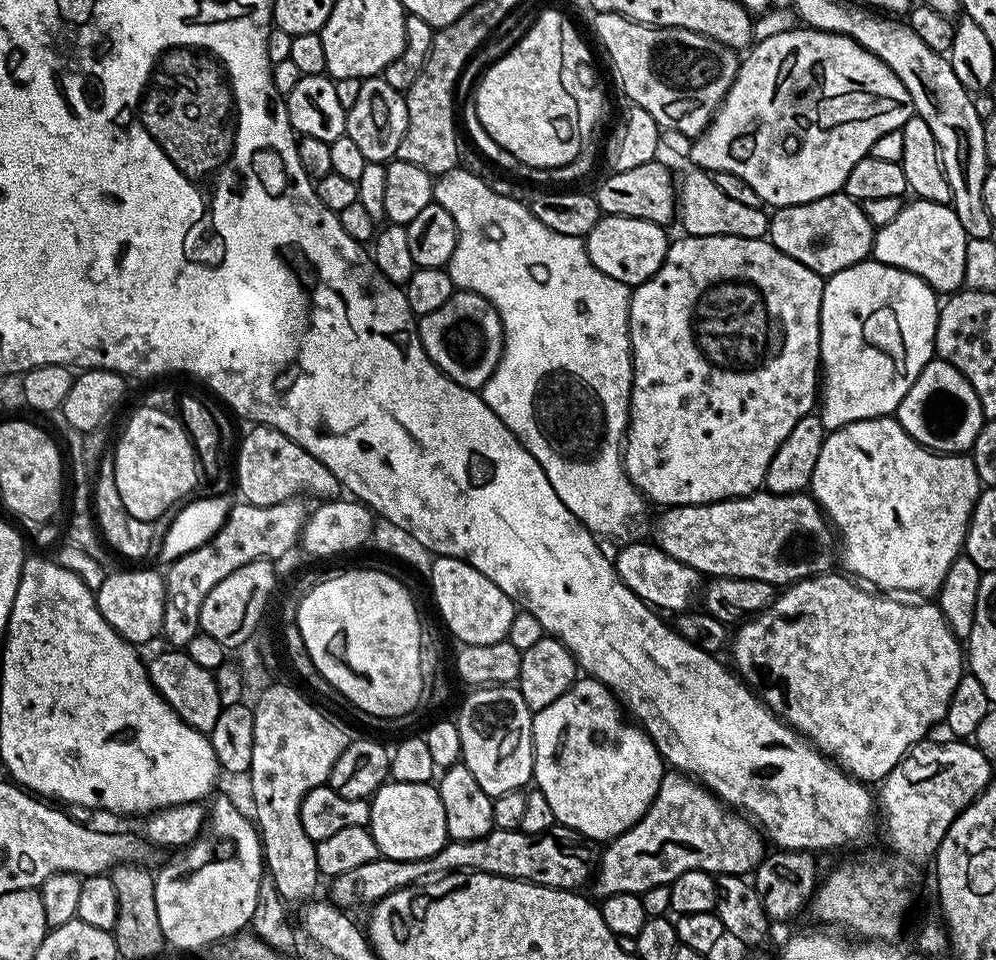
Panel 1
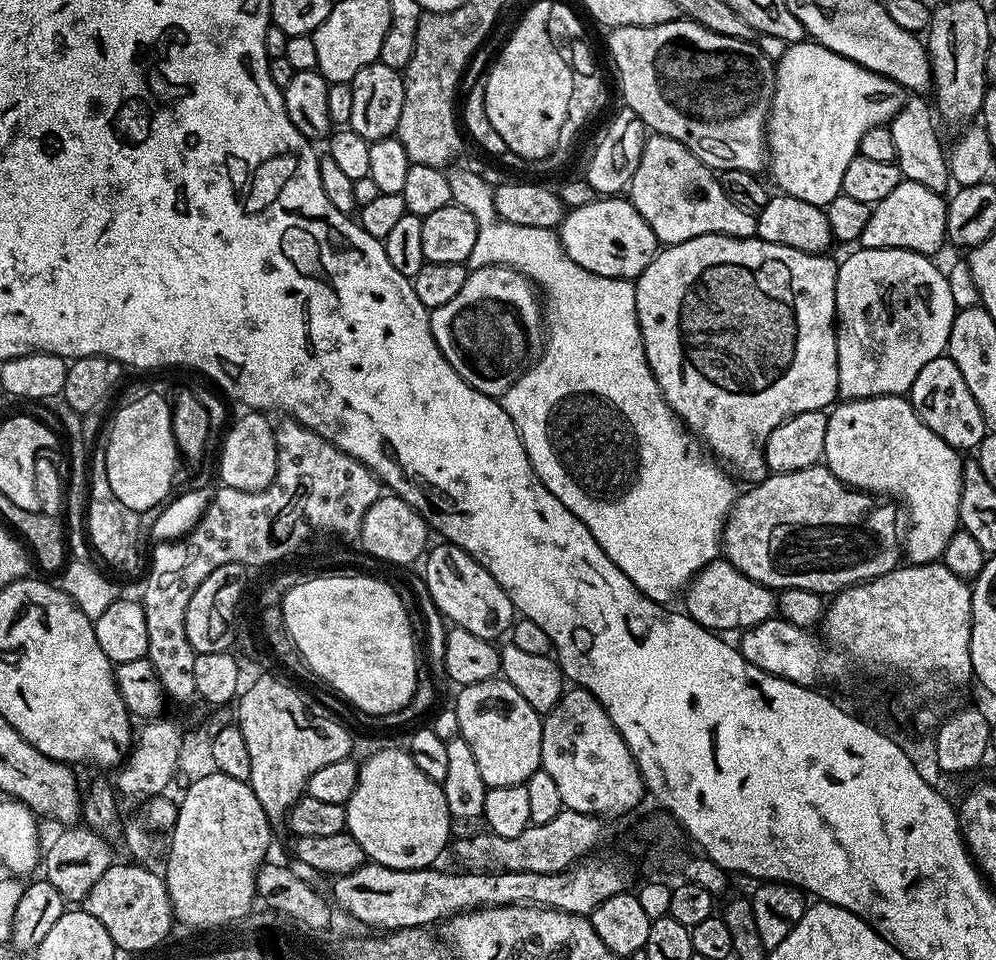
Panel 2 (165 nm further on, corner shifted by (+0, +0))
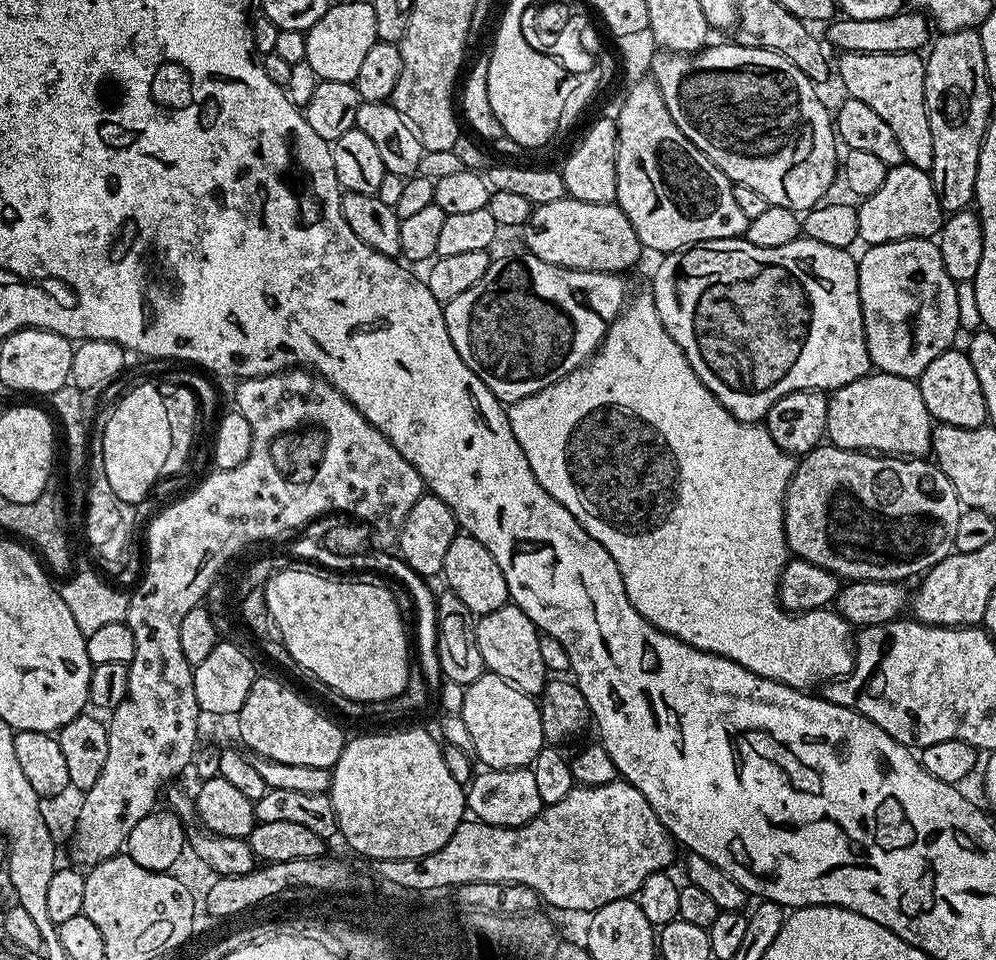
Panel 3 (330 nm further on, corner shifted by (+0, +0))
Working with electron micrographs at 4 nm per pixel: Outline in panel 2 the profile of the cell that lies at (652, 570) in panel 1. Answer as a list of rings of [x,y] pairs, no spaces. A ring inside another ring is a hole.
[[[723,558],[708,563],[692,577],[684,592],[684,610],[689,618],[717,634],[728,634],[735,628],[747,630],[773,619],[778,612],[778,596],[773,589],[746,578],[734,565]]]

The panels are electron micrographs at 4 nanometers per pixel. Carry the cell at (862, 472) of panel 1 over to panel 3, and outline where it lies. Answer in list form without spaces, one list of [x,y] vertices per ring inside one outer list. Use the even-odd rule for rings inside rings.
[[[873,371],[835,389],[828,401],[827,439],[839,448],[855,452],[891,454],[901,458],[924,458],[932,450],[934,421],[922,402],[915,379]]]

